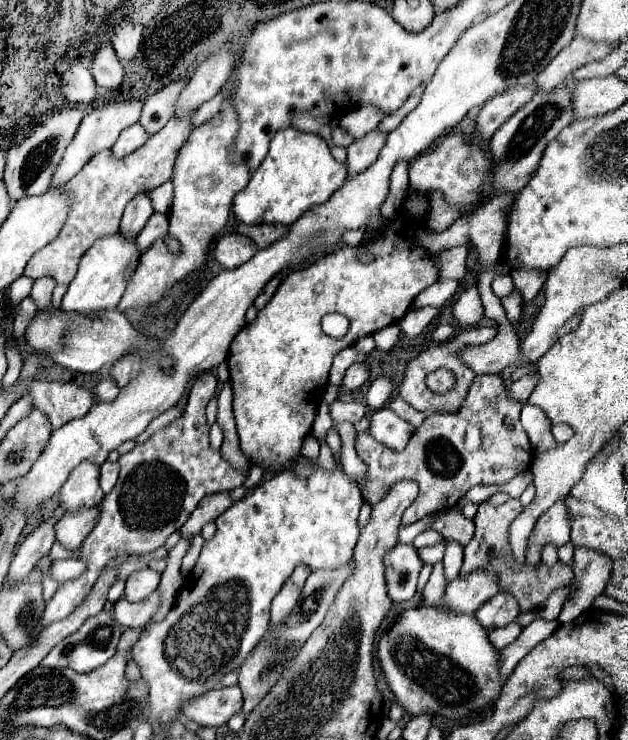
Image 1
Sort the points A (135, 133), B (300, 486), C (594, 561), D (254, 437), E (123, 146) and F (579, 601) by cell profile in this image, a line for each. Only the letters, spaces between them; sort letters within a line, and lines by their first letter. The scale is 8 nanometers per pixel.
A E
B
C F
D

